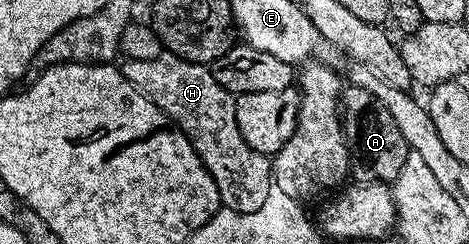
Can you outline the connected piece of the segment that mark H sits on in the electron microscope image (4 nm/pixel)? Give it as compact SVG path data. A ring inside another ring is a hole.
M163 52L151 60L130 58L122 63L119 66L121 75L140 94L147 96L147 100L154 102L165 113L166 119L187 136L199 160L207 168L211 180L215 180L215 188L221 197L222 207L244 214L250 214L255 212L255 208L260 208L263 200L267 200L267 192L275 185L270 159L264 154L255 152L255 148L251 148L247 140L243 140L237 123L237 99L231 92L227 92L227 88L223 88L223 84L219 84L219 80L215 80L212 69L208 65L183 60L168 52Z

